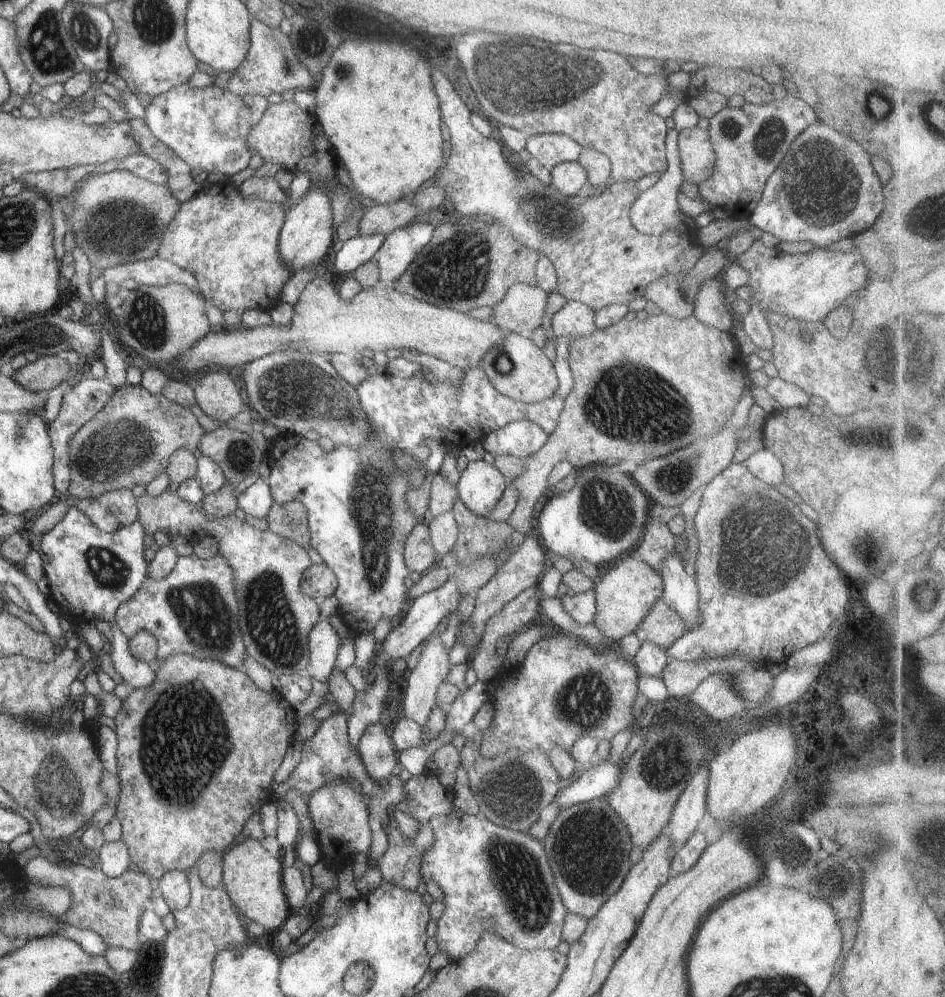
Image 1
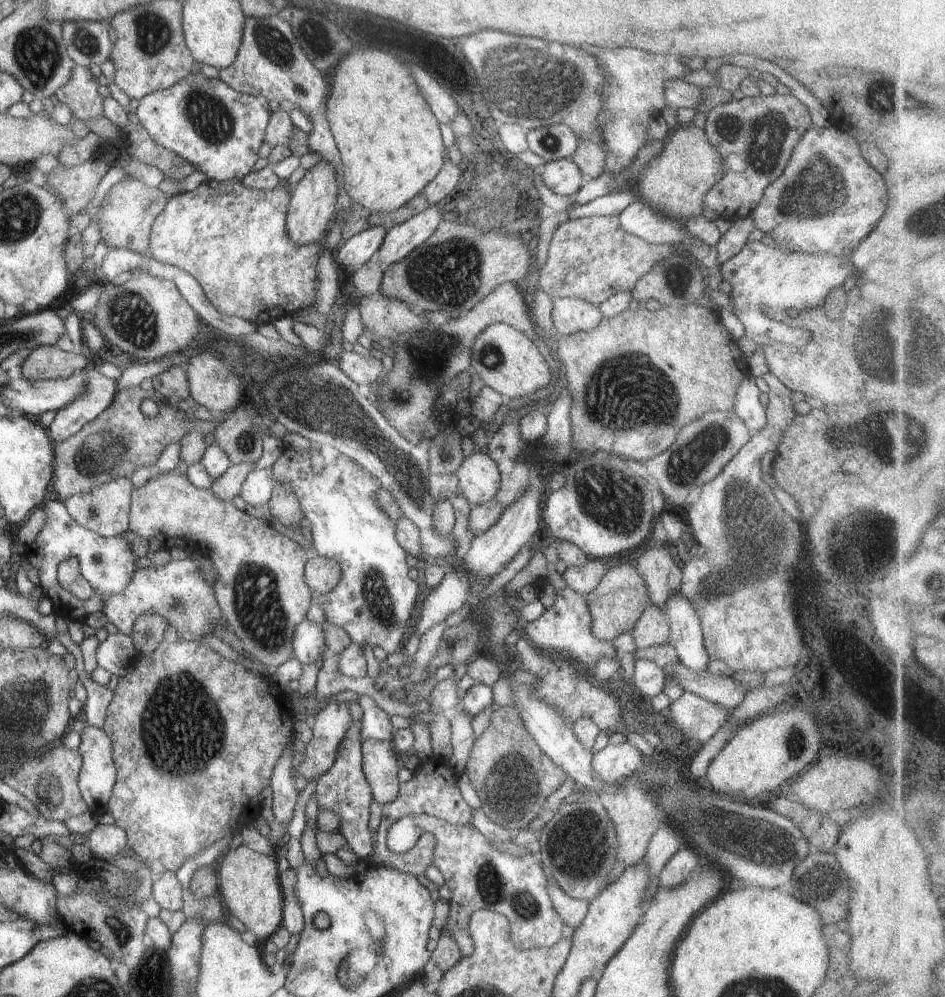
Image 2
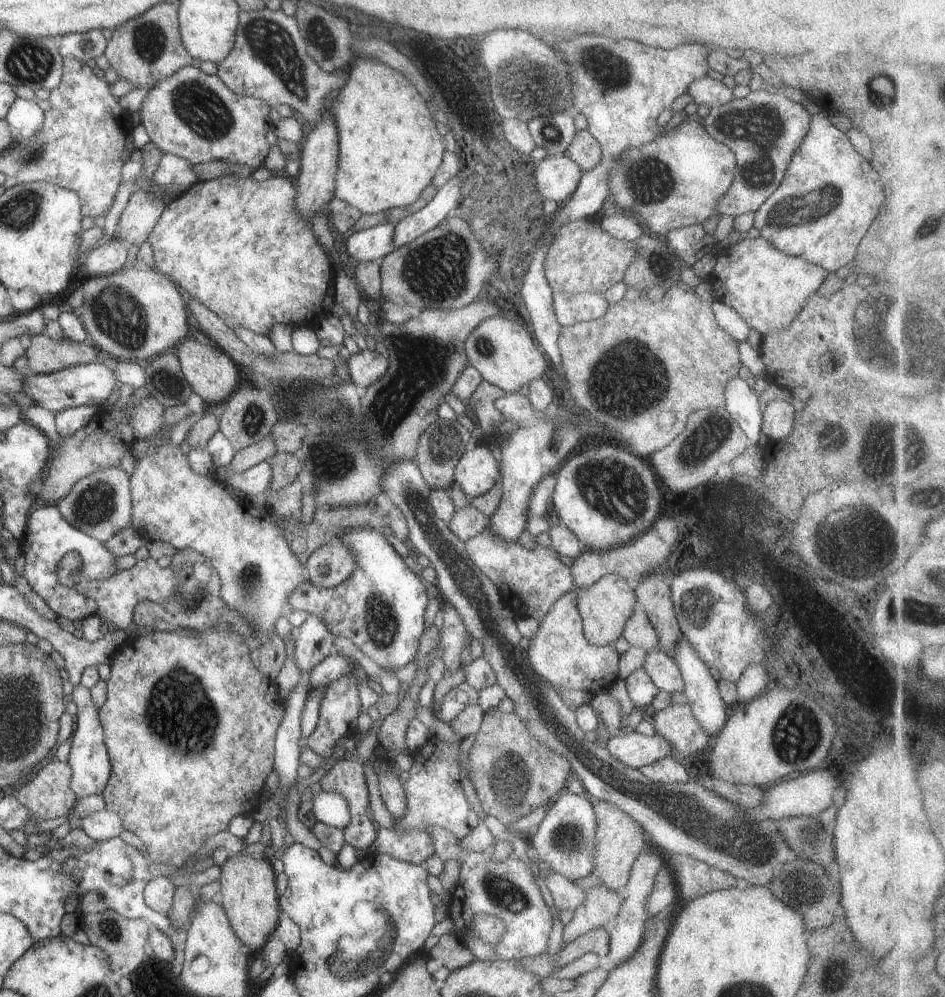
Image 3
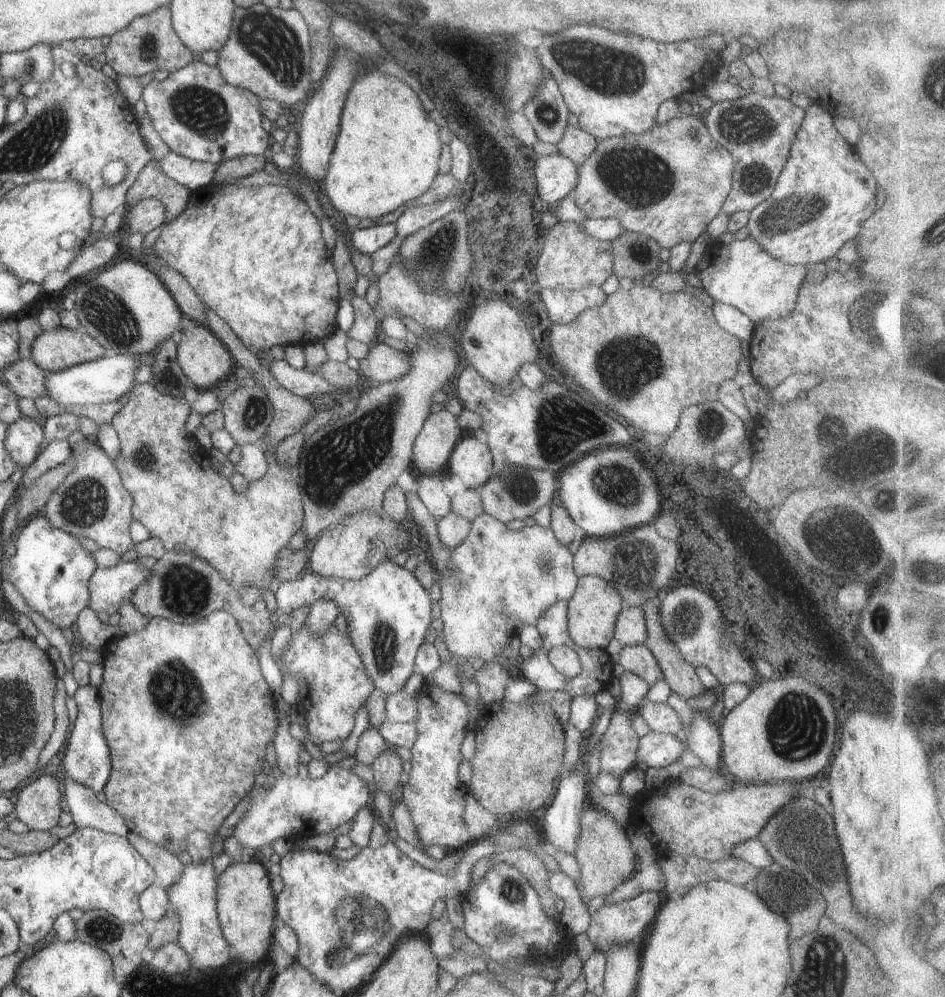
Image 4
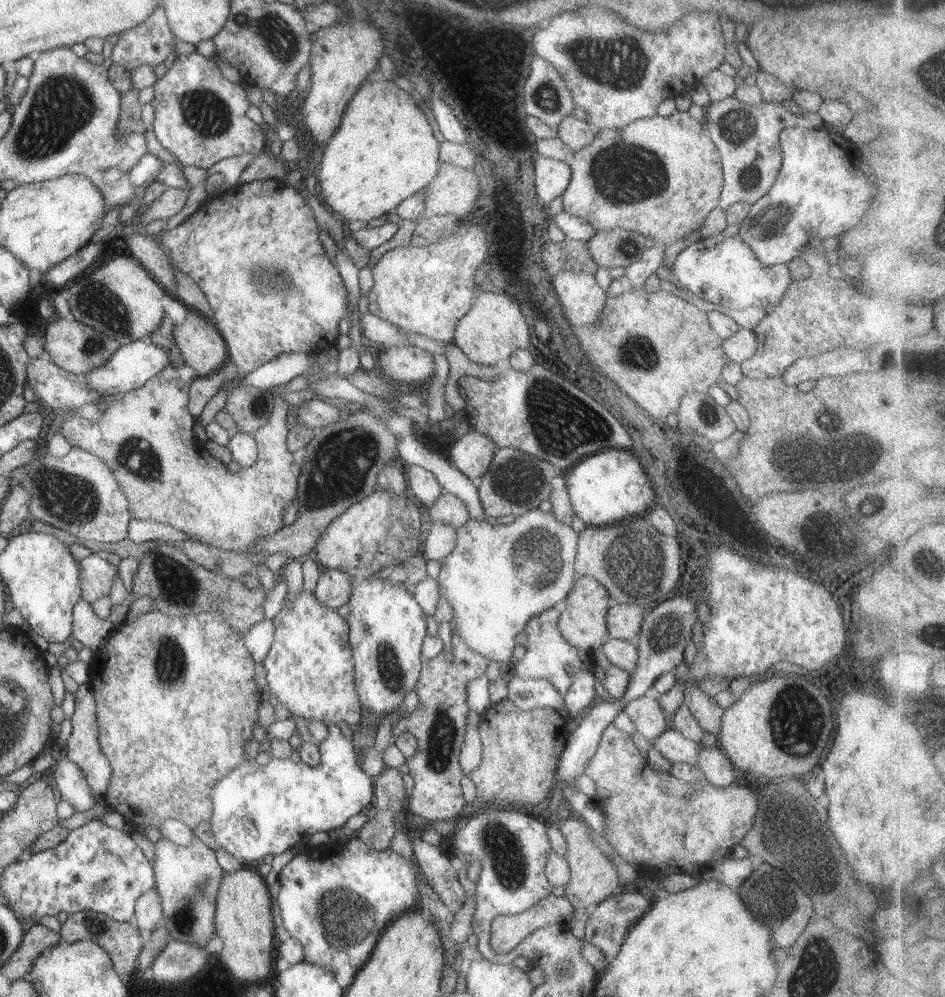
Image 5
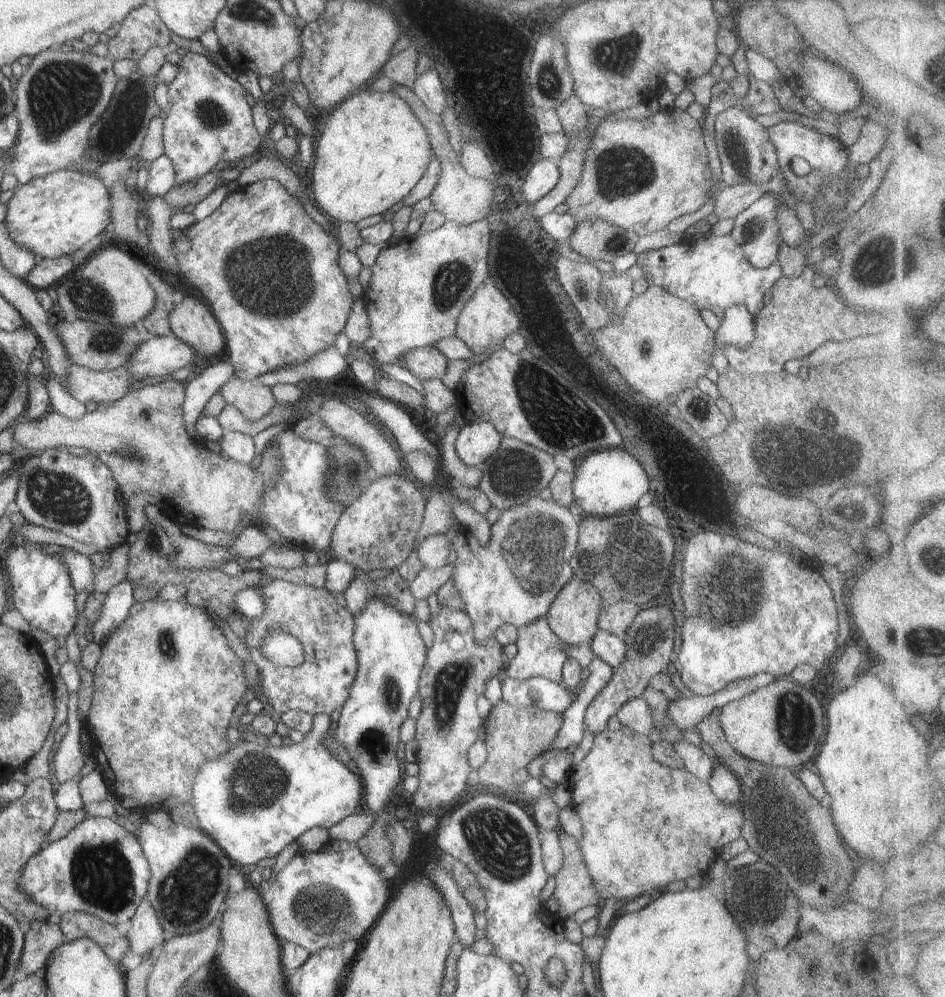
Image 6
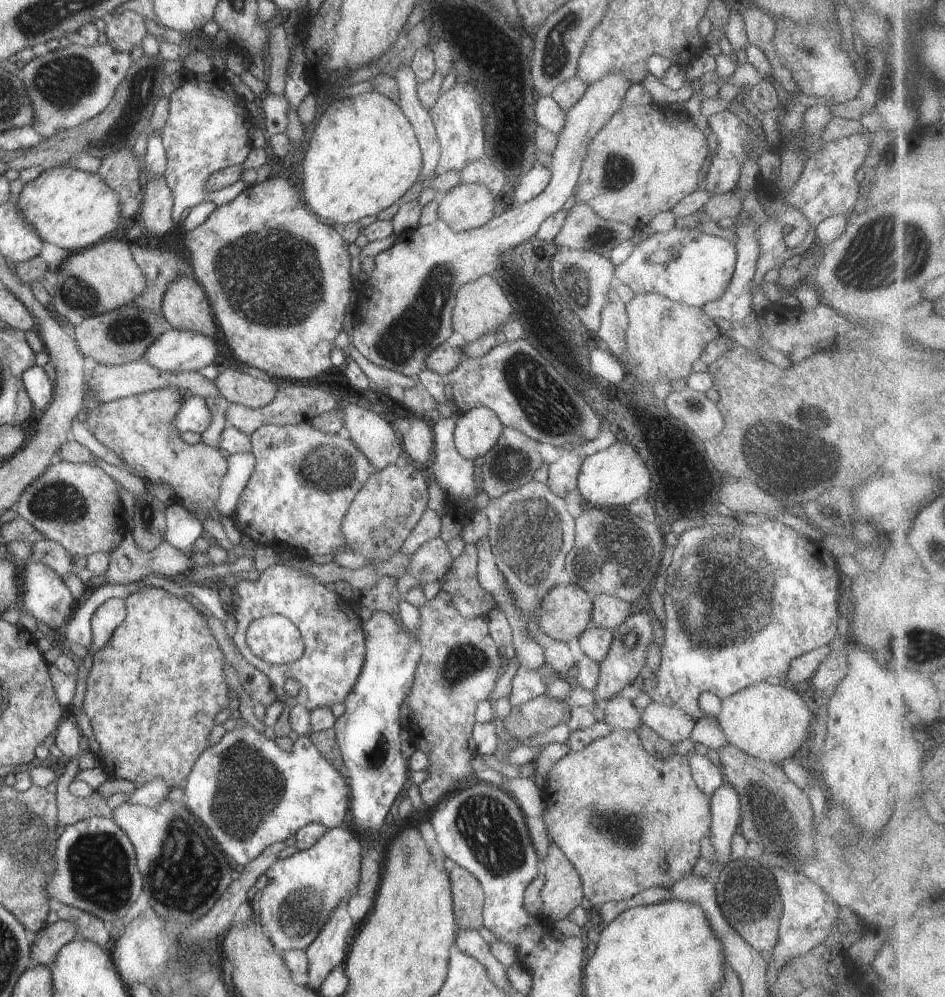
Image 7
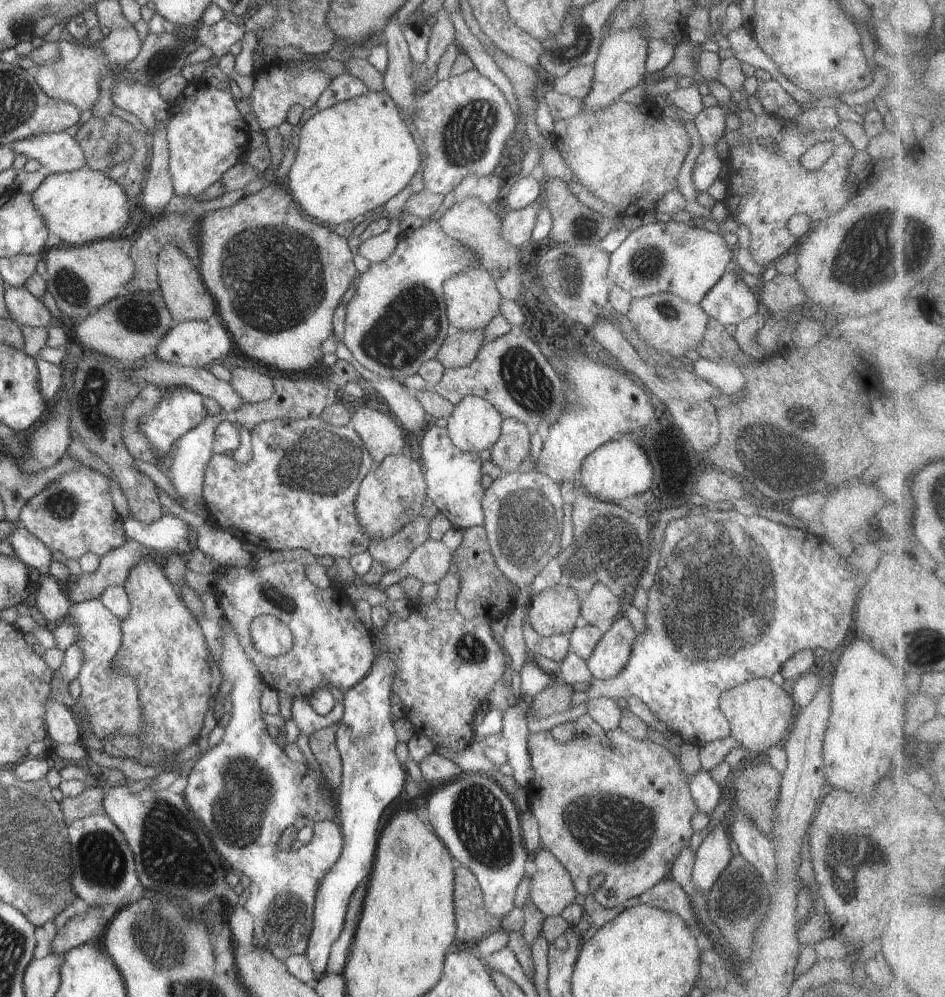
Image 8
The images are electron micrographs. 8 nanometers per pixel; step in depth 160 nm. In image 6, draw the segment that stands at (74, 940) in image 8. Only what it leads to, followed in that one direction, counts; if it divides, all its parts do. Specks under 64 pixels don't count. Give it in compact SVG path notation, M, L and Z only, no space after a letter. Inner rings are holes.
M32 921L23 947L20 968L27 974L43 973L50 953L65 942L63 932L55 923Z

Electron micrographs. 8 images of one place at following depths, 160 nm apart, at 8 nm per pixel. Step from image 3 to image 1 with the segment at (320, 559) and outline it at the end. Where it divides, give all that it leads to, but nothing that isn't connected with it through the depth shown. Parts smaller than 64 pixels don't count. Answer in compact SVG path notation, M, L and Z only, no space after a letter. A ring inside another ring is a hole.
M312 564L303 572L301 591L309 594L312 599L322 601L334 594L337 578L332 569L326 564Z

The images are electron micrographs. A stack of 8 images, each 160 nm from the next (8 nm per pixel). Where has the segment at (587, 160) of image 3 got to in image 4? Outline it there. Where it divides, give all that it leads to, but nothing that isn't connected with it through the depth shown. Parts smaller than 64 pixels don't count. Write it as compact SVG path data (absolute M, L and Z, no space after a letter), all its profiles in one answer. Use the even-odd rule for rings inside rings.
M568 125L557 147L560 155L568 157L579 167L596 150L597 142L595 136L584 132L579 126Z

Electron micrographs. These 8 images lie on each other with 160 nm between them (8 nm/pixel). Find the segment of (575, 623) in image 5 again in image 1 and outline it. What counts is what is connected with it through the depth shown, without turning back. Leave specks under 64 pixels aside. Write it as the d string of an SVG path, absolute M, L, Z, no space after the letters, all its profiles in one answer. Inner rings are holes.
M633 553L622 558L612 569L606 569L597 579L593 591L597 600L594 624L601 634L614 642L634 632L657 599L663 596L661 574Z

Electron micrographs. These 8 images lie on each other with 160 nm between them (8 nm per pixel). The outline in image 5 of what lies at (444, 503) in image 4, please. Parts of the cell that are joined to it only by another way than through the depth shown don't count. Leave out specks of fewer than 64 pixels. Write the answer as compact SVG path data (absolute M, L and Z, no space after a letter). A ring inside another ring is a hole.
M410 465L408 468L408 494L416 496L428 510L444 493L434 474L422 467Z

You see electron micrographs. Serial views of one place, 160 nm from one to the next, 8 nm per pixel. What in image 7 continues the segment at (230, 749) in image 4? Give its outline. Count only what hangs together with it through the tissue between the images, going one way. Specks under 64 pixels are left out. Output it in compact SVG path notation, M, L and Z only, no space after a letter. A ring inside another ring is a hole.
M141 588L135 593L129 594L125 599L126 616L124 622L116 628L110 637L108 644L93 655L93 664L87 677L87 690L83 701L84 712L90 719L94 738L100 745L100 753L97 755L100 767L113 778L124 778L130 780L138 787L144 786L154 779L162 779L169 790L173 788L183 789L186 786L188 775L198 757L210 747L208 736L216 722L216 714L230 706L233 691L228 686L224 674L225 658L218 646L217 640L208 626L208 621L202 613L199 613L190 603L183 598L174 596L169 592L157 588Z

